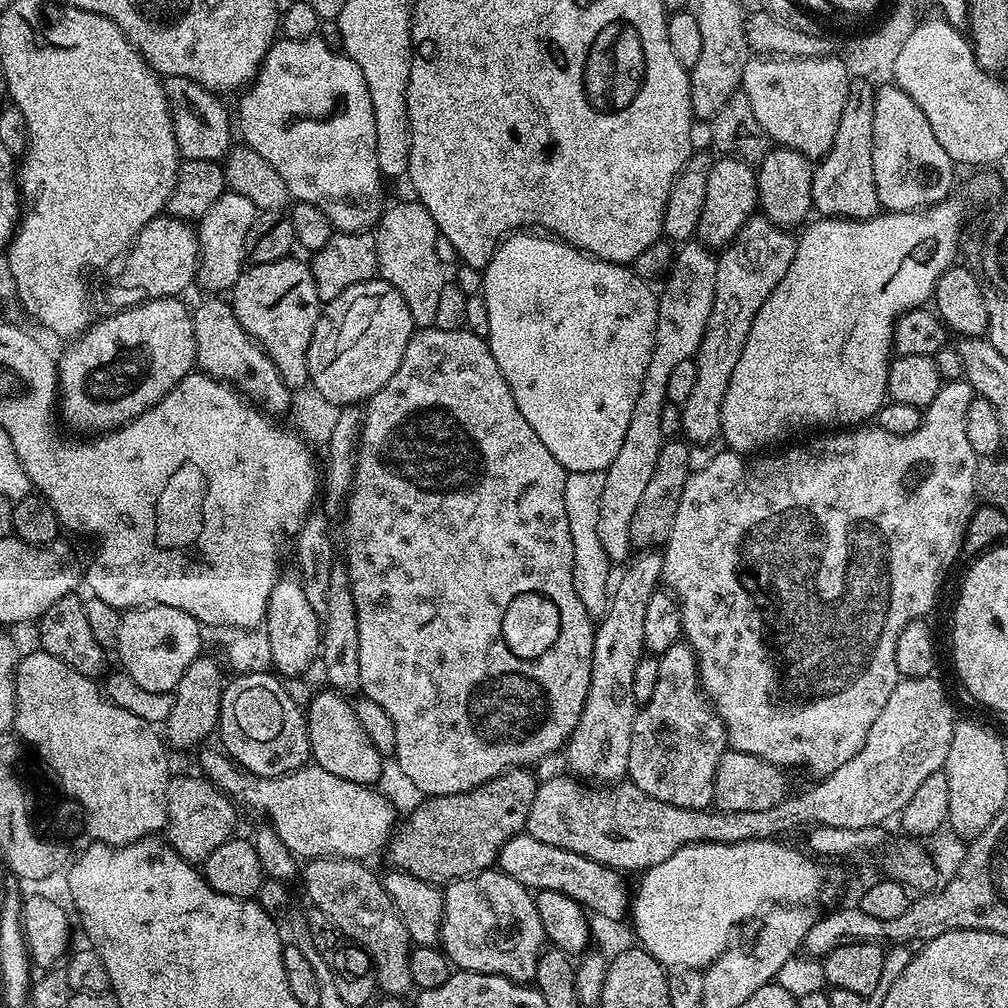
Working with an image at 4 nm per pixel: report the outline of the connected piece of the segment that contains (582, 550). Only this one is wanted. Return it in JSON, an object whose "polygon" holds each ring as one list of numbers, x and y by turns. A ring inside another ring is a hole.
{"polygon":[[569,472,566,478,566,518,570,522,570,538,574,542,574,594,593,618,603,616,610,599,608,567,610,561,602,542,598,542,598,502,602,502,604,472]]}

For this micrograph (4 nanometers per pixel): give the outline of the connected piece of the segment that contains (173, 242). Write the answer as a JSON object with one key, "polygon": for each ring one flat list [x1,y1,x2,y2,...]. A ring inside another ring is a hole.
{"polygon":[[171,214,155,216,153,220,146,222,144,229,132,241,132,246,126,253,127,260,128,276,114,281,108,288,108,300,113,304,113,309,131,308,146,300,157,300,163,296,183,297,183,292,194,284,196,272,200,269,200,237,197,229,189,221,180,220]]}

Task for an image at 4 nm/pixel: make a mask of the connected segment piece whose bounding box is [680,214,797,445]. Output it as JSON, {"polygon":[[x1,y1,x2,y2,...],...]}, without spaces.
{"polygon":[[753,215,738,230,738,234,719,253,716,262,716,289,714,306,710,310,710,322,706,334,694,357,698,379,694,391,681,407,682,426,680,431,685,441,708,444,720,436,722,402,726,398,726,386,730,386,730,374,742,354,746,334,756,317,756,311,770,298,774,286,782,282,790,262,794,262,797,237,789,229,780,228,765,220,763,215]]}

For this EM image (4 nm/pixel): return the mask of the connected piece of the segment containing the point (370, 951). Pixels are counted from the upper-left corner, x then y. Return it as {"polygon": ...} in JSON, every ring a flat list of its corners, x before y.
{"polygon":[[321,856,312,858,303,865,304,892,312,899,311,907,326,914,332,919,332,923,347,936,352,943,364,949,364,953,372,960,376,971,377,989,388,998,404,998,407,992,413,991,412,979,410,978,410,954,414,947,408,939,408,931,394,906,394,902,386,894,381,877,375,876,367,867,367,863,358,860,343,860,337,856]]}

